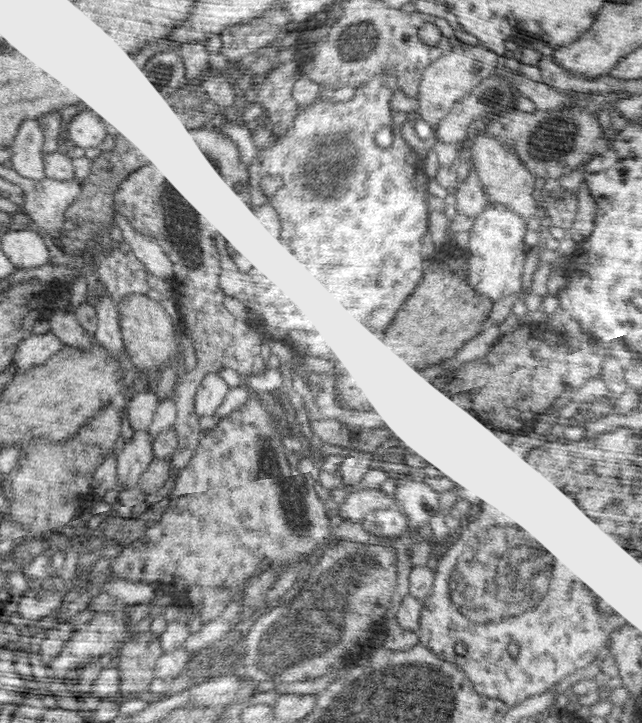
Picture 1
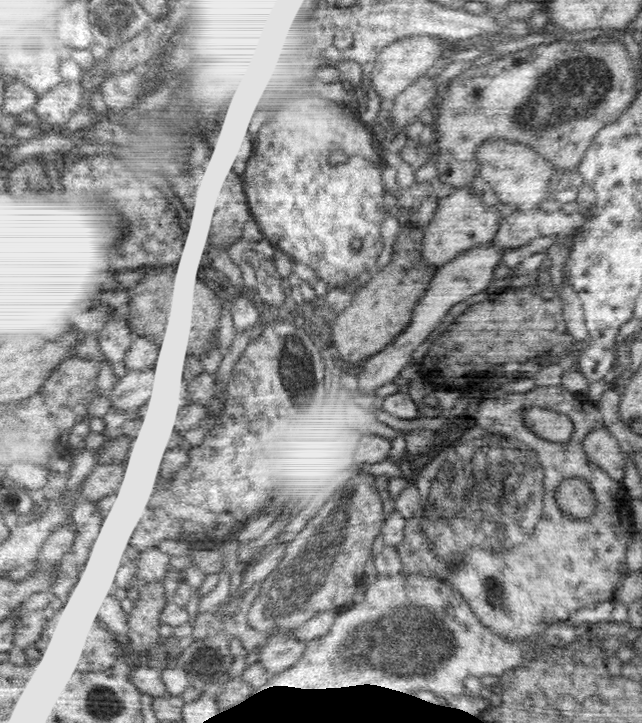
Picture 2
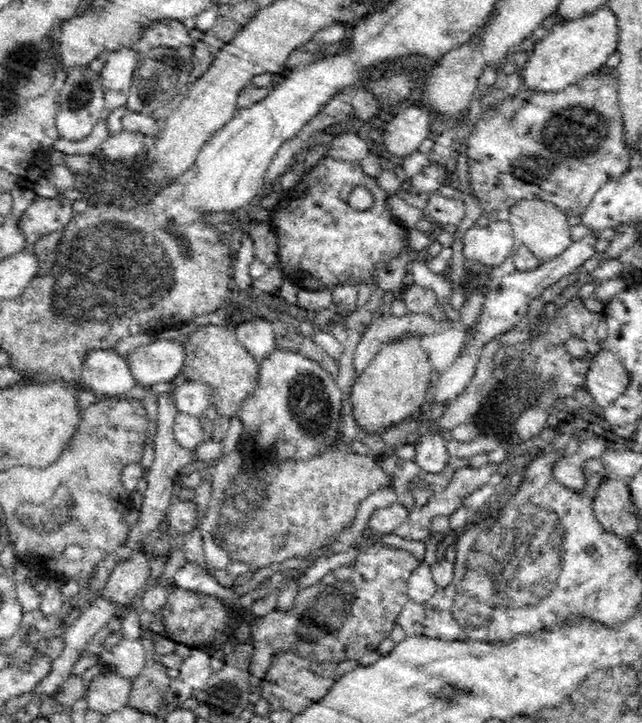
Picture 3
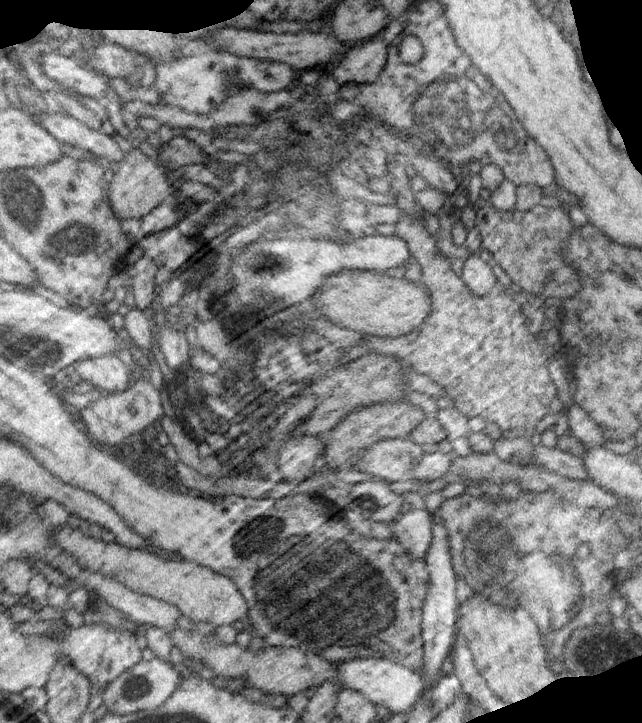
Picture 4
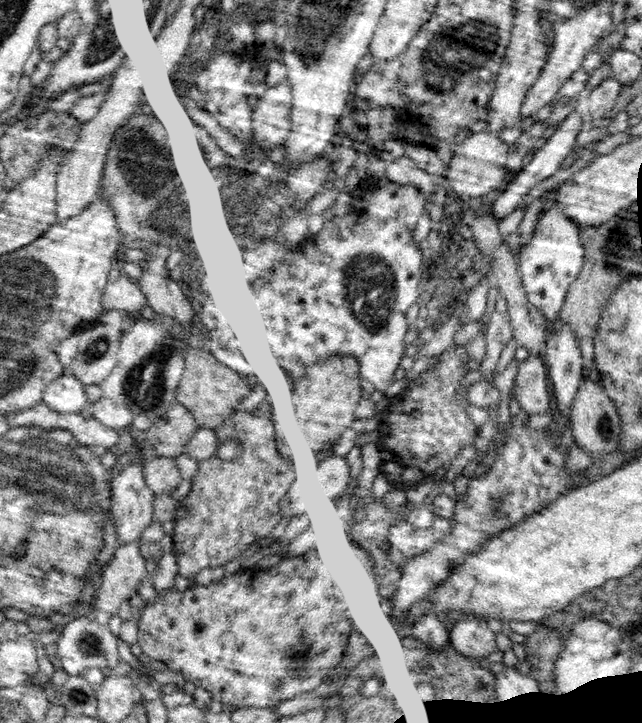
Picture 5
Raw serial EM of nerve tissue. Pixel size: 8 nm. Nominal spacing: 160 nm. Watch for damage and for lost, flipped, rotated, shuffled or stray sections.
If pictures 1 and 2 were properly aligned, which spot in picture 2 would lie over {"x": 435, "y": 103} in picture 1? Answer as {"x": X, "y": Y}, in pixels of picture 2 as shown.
{"x": 404, "y": 74}

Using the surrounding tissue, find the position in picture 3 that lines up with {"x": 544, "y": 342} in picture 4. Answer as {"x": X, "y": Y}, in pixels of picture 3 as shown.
{"x": 270, "y": 573}

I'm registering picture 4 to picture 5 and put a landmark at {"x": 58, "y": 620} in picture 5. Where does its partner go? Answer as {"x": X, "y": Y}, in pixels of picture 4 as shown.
{"x": 633, "y": 528}

